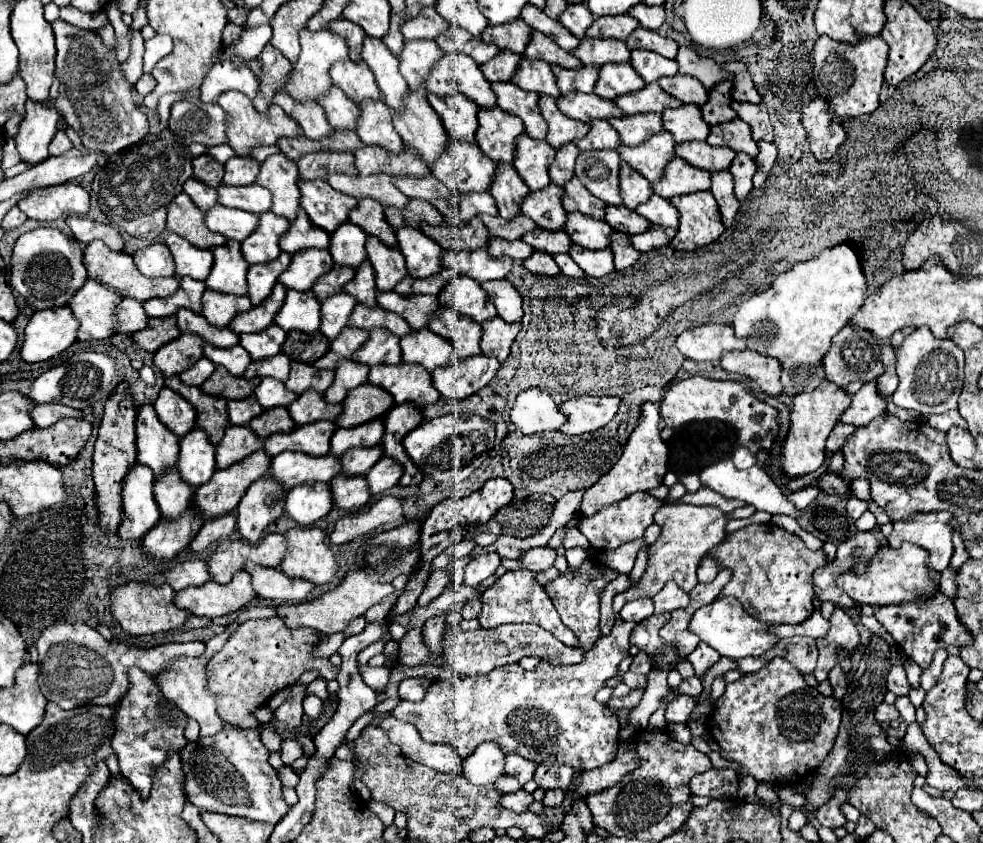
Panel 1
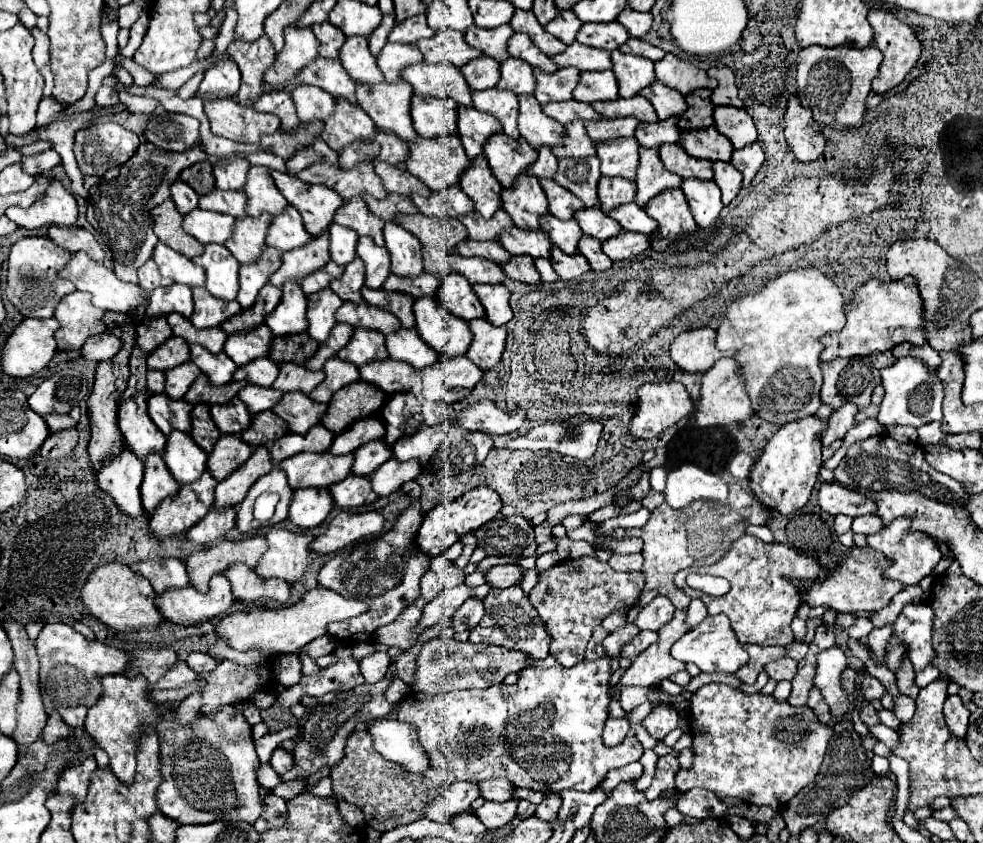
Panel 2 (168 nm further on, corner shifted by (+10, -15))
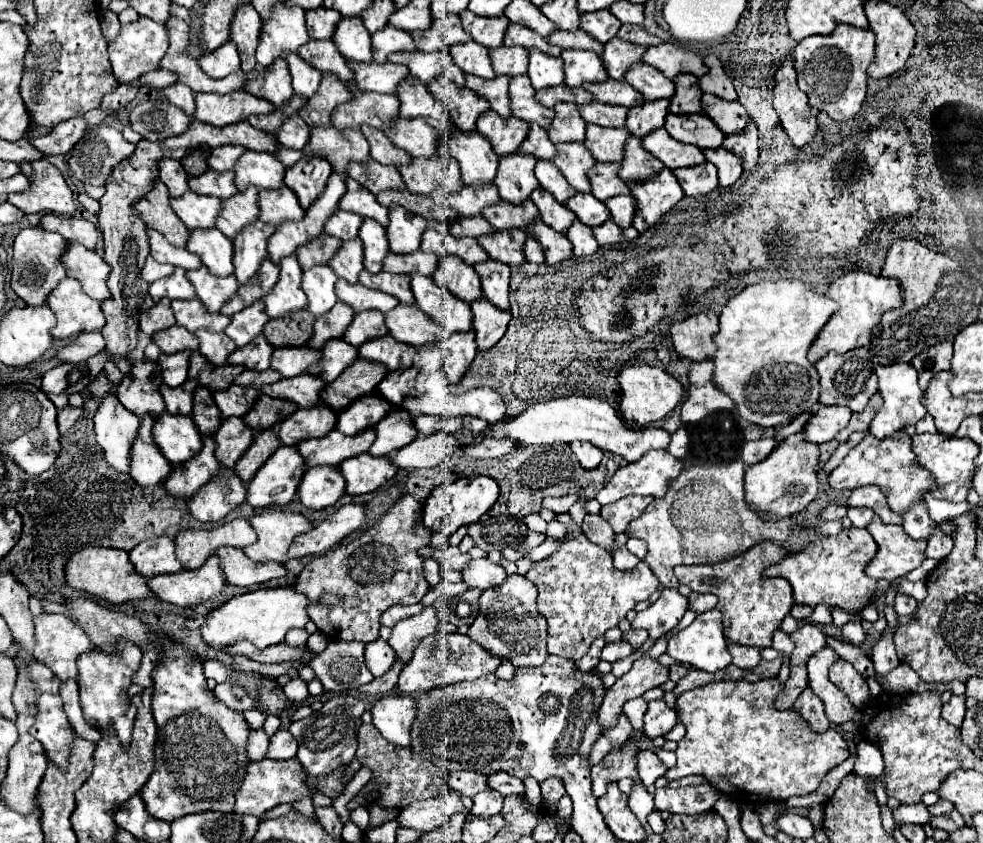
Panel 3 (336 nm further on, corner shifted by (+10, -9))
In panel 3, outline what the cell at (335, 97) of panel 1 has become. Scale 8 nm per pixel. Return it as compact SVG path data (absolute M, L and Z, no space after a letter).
M292 53L290 57L286 57L288 61L288 69L292 75L292 87L296 95L302 97L312 97L318 91L318 85L322 81L322 73L318 73L318 69L310 69L310 65L304 65L304 61Z

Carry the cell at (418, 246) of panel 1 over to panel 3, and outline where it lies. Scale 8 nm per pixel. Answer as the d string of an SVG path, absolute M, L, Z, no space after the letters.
M392 207L388 217L390 217L390 225L386 227L386 237L390 243L390 251L400 255L418 251L422 231L426 229L426 221L418 215L408 213L402 207Z

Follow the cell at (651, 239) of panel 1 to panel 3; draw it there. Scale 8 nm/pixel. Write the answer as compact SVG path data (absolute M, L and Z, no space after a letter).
M606 221L600 227L594 227L594 237L598 239L600 245L616 245L616 243L632 243L638 239L638 231L634 227L630 229L620 229L618 225L614 225L614 221Z

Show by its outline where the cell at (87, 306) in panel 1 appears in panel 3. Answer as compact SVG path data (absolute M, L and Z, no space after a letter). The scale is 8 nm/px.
M66 277L46 299L46 305L54 311L58 323L52 329L54 339L76 337L82 331L100 331L104 325L104 313L100 303L90 299L80 281Z

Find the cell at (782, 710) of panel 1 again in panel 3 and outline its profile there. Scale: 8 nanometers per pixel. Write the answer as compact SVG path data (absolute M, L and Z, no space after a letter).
M726 679L682 693L676 701L676 709L678 719L686 725L686 735L676 749L678 763L664 777L672 781L686 775L702 775L720 793L752 803L786 801L792 795L808 795L816 791L826 773L850 755L848 745L832 727L826 733L814 733L794 709L790 709L790 713L780 713L774 705L780 689L782 687L776 679L762 679L758 683Z

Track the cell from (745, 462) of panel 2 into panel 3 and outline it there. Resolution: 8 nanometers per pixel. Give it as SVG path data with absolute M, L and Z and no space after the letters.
M774 439L748 441L748 443L742 447L740 459L742 459L742 463L744 463L744 465L754 465L754 463L758 463L758 461L766 459L774 447L776 447L776 441L774 441Z

